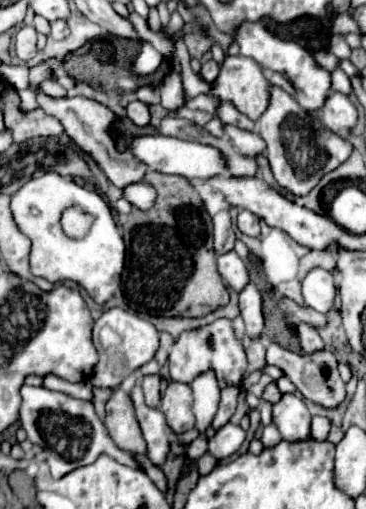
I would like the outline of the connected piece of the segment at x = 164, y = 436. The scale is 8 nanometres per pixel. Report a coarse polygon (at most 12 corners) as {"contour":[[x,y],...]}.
{"contour":[[140,383],[132,391],[148,459],[162,467],[172,429],[160,409],[144,403]]}

